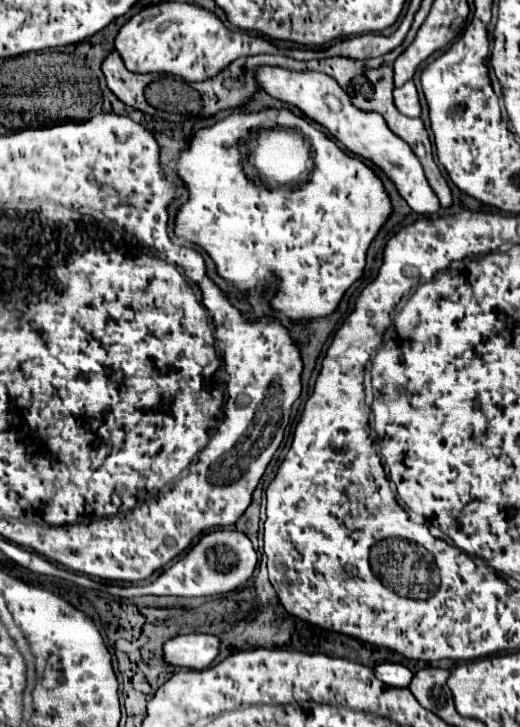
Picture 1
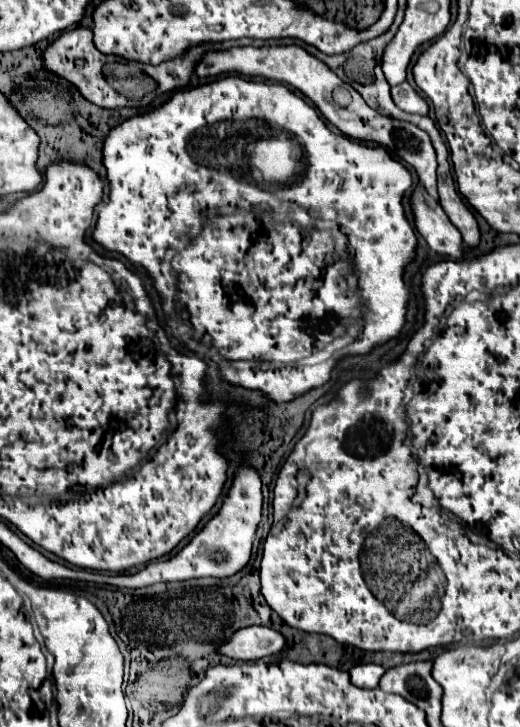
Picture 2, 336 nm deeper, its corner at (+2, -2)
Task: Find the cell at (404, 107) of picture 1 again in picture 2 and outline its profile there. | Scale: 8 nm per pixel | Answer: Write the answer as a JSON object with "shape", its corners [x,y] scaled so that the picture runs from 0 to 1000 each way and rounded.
{"shape":[[[773,113],[765,118],[754,121],[754,138],[762,140],[762,146],[777,154],[792,154],[792,157],[823,157],[823,143],[819,138],[785,116]]]}

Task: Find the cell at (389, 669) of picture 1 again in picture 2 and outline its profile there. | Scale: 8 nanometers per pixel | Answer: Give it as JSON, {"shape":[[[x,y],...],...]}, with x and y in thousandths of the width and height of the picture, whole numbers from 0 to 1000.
{"shape":[[[688,913],[673,922],[673,935],[688,946],[723,946],[742,922],[727,913]]]}

